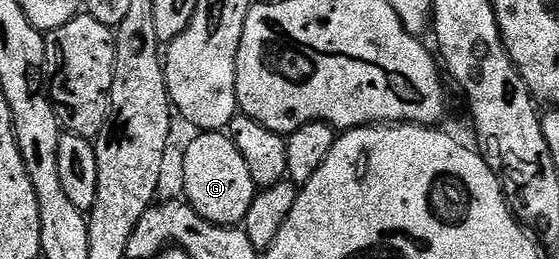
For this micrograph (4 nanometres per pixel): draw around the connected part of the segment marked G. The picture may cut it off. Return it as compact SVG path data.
M207 131L194 134L194 139L185 147L185 156L181 159L181 171L185 174L185 195L190 207L207 221L220 227L232 227L244 224L247 209L256 197L258 188L251 181L251 169L243 161L228 134L220 131Z

